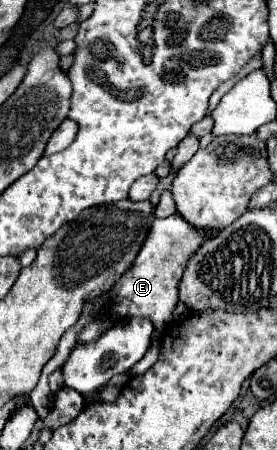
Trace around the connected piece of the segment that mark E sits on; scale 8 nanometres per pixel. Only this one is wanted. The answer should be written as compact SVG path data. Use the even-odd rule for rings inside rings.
M180 214L156 218L142 250L136 256L134 266L108 292L110 316L116 320L144 316L152 320L158 332L164 332L164 328L172 322L172 312L180 300L180 276L184 274L192 252L196 252L196 248L200 248L200 244L206 240L208 238L204 232L196 232L196 228L192 228L192 224L188 224L188 220L184 220Z

